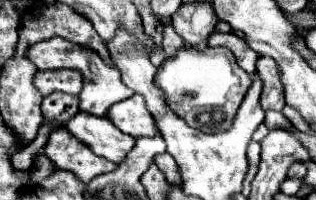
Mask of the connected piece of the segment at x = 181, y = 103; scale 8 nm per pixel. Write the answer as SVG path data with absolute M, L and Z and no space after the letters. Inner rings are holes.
M182 47L174 57L164 59L156 73L156 85L164 91L168 107L190 127L204 133L220 133L232 127L234 115L252 79L236 63L226 47Z

